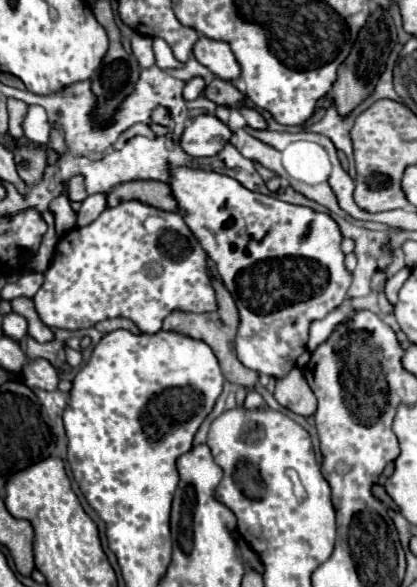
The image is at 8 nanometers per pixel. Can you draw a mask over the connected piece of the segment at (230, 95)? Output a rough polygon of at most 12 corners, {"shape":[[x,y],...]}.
{"shape":[[215,77],[205,97],[231,109],[243,107],[243,93],[231,81]]}

